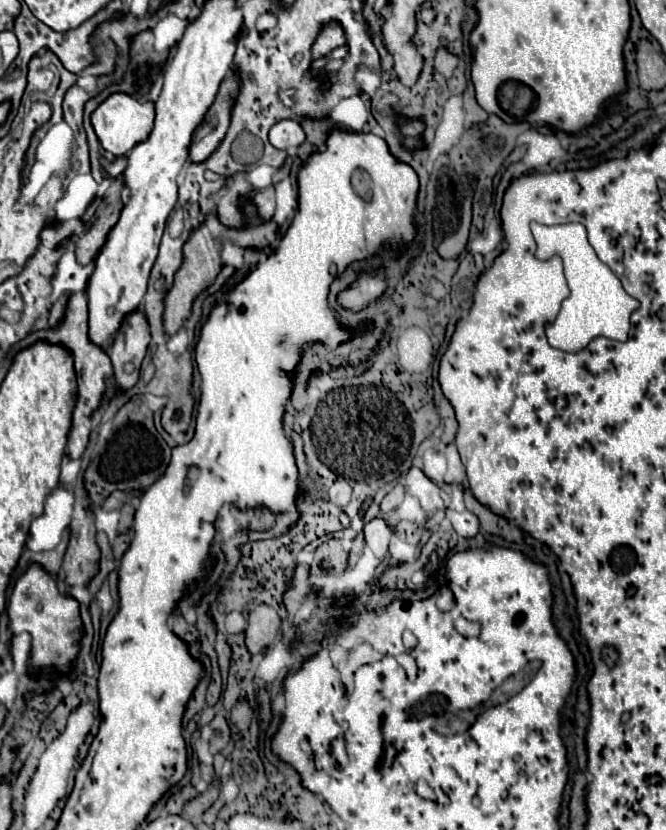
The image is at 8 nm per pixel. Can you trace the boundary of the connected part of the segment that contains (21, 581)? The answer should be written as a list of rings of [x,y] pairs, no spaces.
[[[31,563],[27,571],[15,581],[7,605],[7,615],[9,615],[9,631],[13,635],[25,631],[31,635],[31,649],[27,655],[27,671],[31,673],[31,677],[37,679],[39,677],[37,671],[43,667],[53,667],[57,673],[65,675],[71,673],[85,633],[79,615],[79,601],[69,595],[61,595],[55,577],[49,571],[45,571],[43,565]]]

